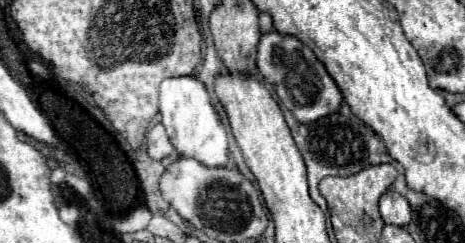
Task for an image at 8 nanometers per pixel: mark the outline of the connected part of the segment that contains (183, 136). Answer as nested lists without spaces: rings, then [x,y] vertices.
[[[179,76],[167,78],[159,90],[159,110],[163,116],[163,126],[173,148],[183,158],[195,158],[203,162],[203,166],[219,168],[227,166],[229,162],[229,146],[227,146],[227,132],[211,104],[211,98],[205,86],[195,76]]]

